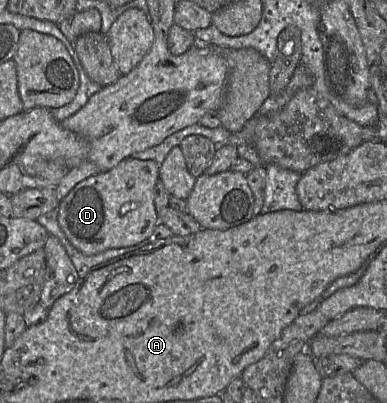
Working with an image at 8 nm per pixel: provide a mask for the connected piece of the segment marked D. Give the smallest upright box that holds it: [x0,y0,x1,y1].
[57,157,160,255]

